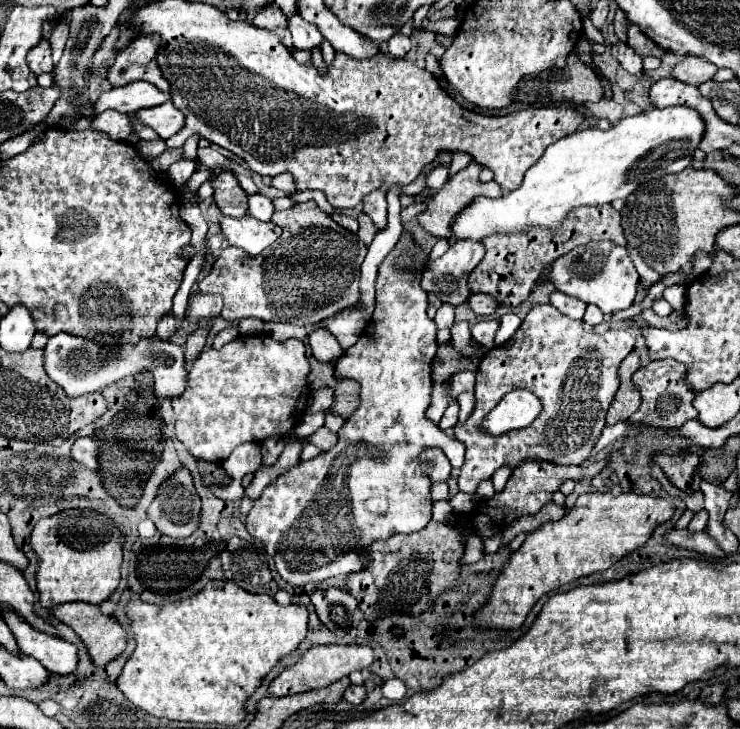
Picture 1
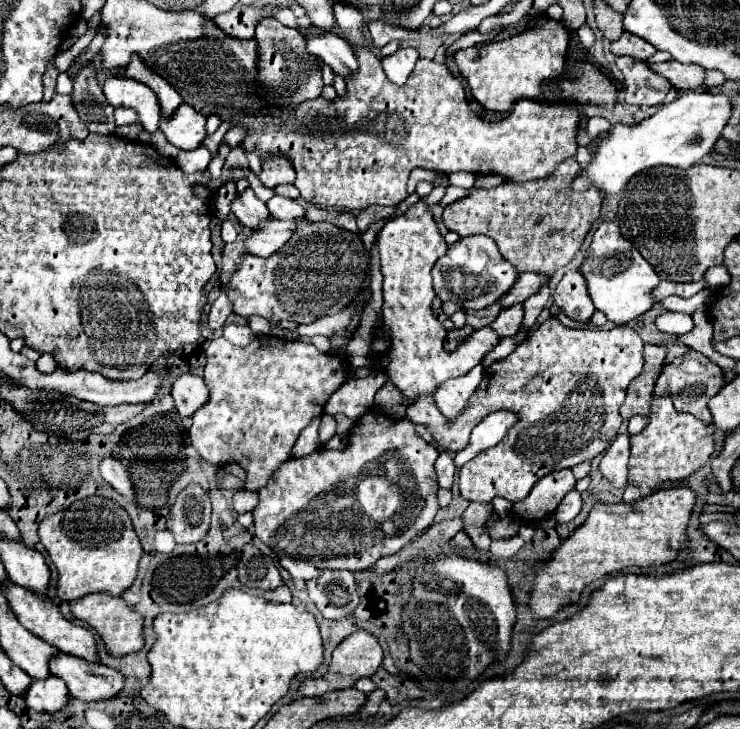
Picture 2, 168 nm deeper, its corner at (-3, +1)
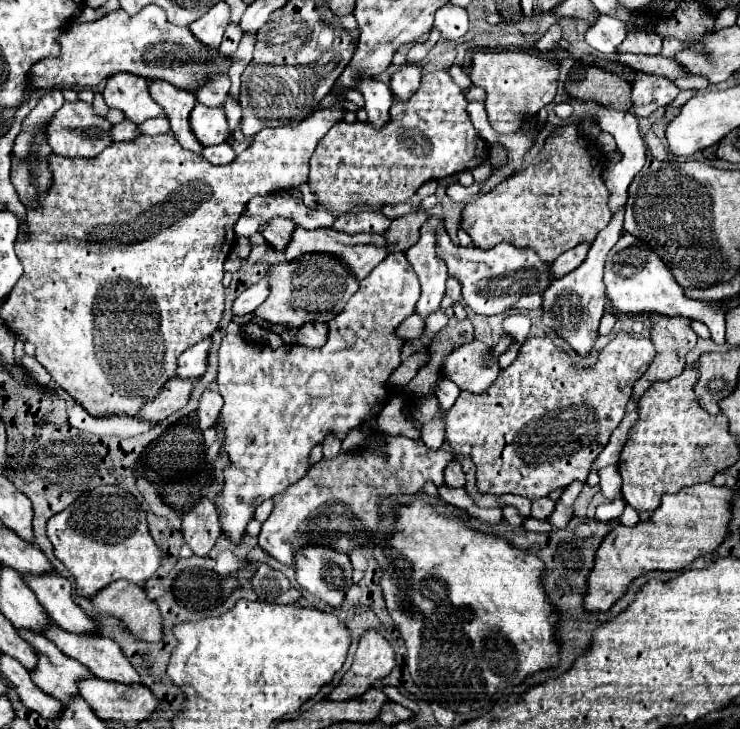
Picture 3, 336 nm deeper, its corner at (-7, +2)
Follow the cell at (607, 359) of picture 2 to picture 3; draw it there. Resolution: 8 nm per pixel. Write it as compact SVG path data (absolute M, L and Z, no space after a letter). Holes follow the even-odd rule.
M619 331L619 335L615 335L599 351L597 361L589 369L583 369L549 337L533 337L521 345L517 359L507 369L499 371L487 393L475 395L461 391L455 405L445 413L441 413L439 399L435 395L419 397L411 405L411 415L423 425L437 417L445 423L445 441L449 443L449 449L455 455L469 455L477 467L477 493L513 493L537 499L559 487L567 487L575 479L587 479L591 463L605 449L609 435L625 415L625 405L631 399L633 383L645 373L653 357L655 349L649 339L639 339L627 331Z

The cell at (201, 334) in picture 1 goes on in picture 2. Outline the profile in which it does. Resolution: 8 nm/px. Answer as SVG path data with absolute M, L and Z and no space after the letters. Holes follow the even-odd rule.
M223 292L217 300L215 300L215 304L213 304L213 308L211 308L211 314L209 314L209 318L207 318L207 322L209 322L209 328L215 332L215 330L219 330L223 324L225 324L225 320L227 320L227 316L233 312L233 308L231 308L231 300L227 298L227 294Z

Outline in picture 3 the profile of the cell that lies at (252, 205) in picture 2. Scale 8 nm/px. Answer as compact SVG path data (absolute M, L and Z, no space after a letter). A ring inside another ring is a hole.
M273 217L269 223L261 225L259 227L259 233L265 237L265 241L277 249L277 251L283 251L287 239L291 237L291 231L295 229L295 223L291 223L291 219L285 219L285 217Z

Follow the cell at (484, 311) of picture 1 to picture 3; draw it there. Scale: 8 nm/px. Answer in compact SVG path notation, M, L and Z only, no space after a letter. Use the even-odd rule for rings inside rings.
M581 243L569 251L565 251L563 255L559 255L551 265L549 265L549 271L551 271L551 279L559 279L567 273L571 273L573 269L577 269L585 257L587 257L587 251L589 251L589 245L587 243Z

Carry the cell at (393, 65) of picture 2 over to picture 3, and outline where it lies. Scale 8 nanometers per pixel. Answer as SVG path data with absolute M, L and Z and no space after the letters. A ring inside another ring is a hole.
M405 63L403 67L399 67L393 75L391 75L391 91L399 97L399 99L409 99L421 81L421 67L417 63Z

